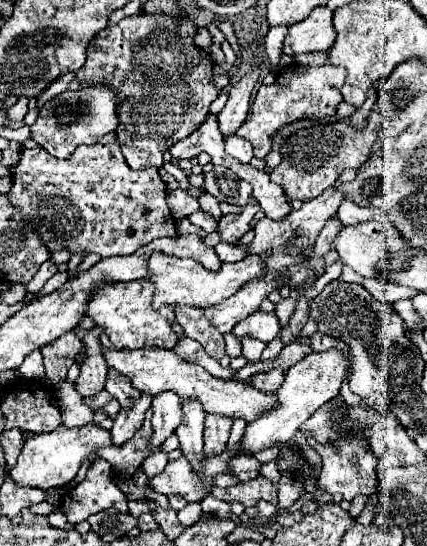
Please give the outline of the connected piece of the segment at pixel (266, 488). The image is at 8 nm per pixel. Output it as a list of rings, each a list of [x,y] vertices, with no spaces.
[[[259,476],[251,482],[241,482],[233,488],[213,488],[211,494],[219,500],[225,500],[225,502],[241,502],[245,504],[247,508],[249,506],[255,506],[259,500],[267,500],[271,504],[277,504],[277,486],[271,484],[267,478]]]

